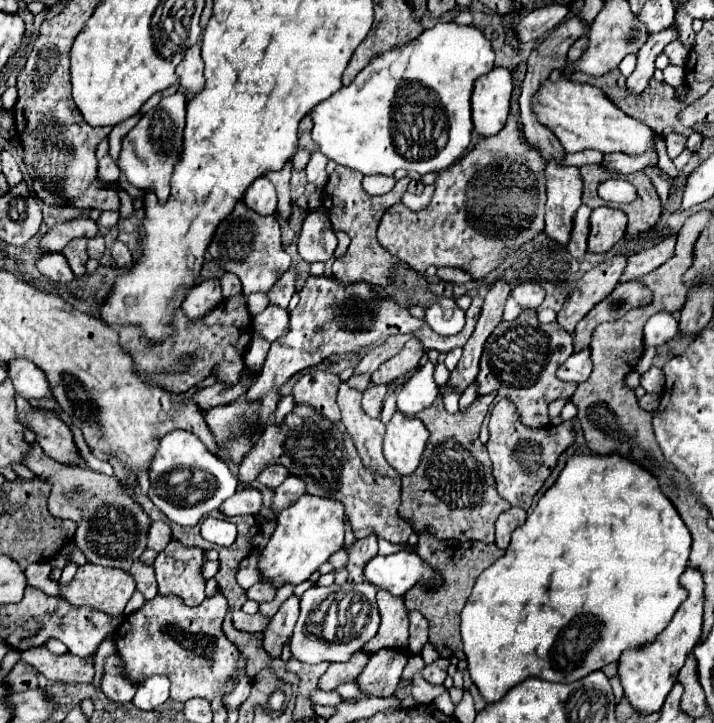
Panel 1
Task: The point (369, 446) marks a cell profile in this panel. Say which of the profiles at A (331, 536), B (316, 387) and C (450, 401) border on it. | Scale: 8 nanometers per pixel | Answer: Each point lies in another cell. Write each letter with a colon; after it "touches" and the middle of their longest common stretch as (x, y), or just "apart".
A: apart
B: touches (337, 402)
C: apart

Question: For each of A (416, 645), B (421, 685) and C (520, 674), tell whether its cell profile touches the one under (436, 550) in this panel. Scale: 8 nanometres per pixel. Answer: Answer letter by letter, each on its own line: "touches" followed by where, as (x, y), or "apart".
A: touches (424, 618)
B: apart
C: touches (466, 603)

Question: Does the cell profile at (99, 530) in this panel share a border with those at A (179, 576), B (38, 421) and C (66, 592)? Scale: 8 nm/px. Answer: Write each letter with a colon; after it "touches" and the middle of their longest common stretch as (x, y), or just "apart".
A: touches (155, 578)
B: touches (55, 459)
C: touches (120, 570)

